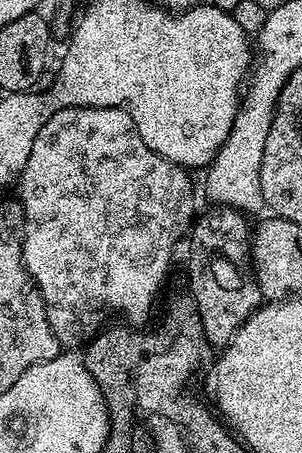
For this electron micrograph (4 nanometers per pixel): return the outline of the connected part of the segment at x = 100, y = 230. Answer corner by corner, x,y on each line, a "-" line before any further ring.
59,108
54,111
51,119
43,126
43,130
39,130
39,134
35,138
35,142
31,146
31,150
25,157
25,168
21,172
19,181
19,199
23,210
25,211
25,237
23,238
23,258
25,259
25,269
29,272
29,277
33,279
33,283
37,285
39,294
45,303
47,310
47,322
51,322
51,330
55,334
57,341
66,349
73,350
78,346
84,346
106,327
111,321
112,314
122,309
129,320
141,320
141,317
146,314
146,307
155,304
157,300
157,291
161,288
161,283
165,280
165,275
169,272
169,259
173,256
173,247
182,240
183,237
190,231
191,225
195,220
195,212
193,216
193,184
189,181
190,173
182,168
179,164
171,163
167,158
163,158
159,154
155,154
155,150
151,150
151,146
147,146
147,142
143,142
143,138
139,138
139,130
135,130
135,122
131,122
131,114
127,114
122,108

